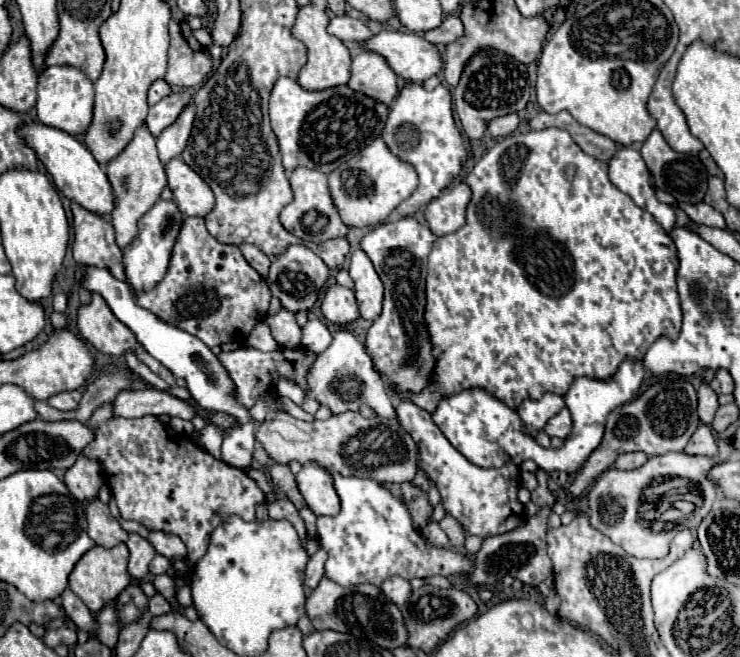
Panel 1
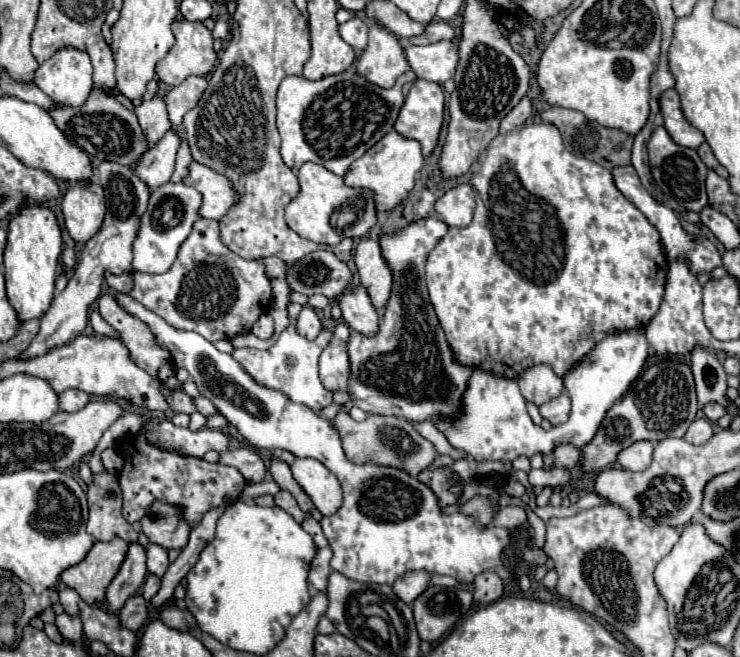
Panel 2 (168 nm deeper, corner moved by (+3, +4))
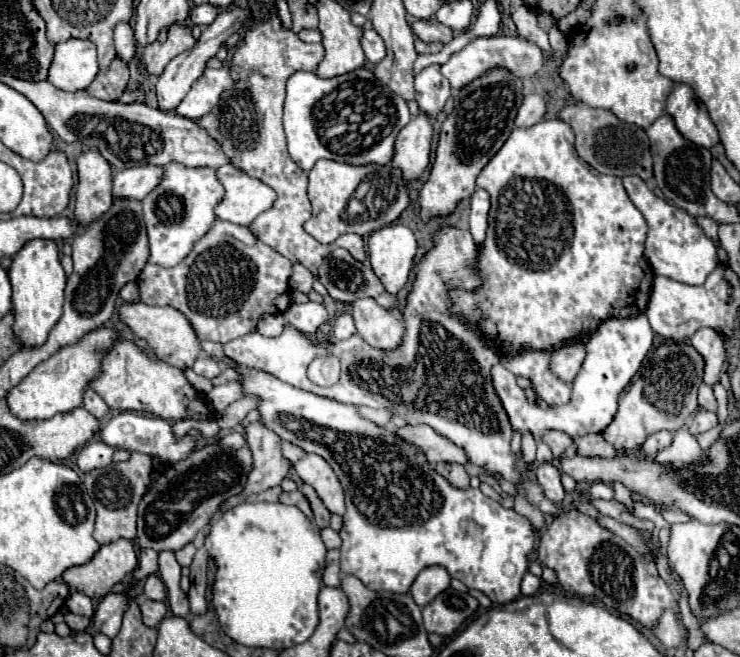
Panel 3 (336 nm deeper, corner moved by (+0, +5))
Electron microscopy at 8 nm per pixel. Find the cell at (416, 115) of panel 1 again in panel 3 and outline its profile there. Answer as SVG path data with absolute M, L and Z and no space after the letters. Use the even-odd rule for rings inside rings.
M437 64L425 68L421 74L417 74L415 78L415 100L419 104L419 110L431 118L435 118L447 98L451 94L451 86L447 82L447 78L443 78L437 70Z

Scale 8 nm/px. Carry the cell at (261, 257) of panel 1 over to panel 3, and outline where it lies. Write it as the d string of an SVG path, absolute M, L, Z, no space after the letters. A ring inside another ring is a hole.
M293 264L293 272L289 278L289 288L299 292L309 292L313 286L313 274L303 264Z

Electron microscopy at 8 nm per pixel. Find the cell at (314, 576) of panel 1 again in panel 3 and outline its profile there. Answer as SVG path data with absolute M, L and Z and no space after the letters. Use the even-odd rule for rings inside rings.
M329 550L325 558L325 570L323 570L323 584L325 586L339 586L341 582L341 570L339 570L339 550Z

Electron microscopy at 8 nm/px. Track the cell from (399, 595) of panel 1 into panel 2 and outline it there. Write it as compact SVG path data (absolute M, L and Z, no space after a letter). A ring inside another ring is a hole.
M410 571L394 583L394 593L404 603L410 605L418 595L422 595L422 591L426 591L426 587L430 587L430 573L428 571Z

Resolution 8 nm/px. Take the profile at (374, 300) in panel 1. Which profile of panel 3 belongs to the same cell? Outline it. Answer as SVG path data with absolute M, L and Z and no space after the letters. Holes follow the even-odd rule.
M401 224L375 230L367 240L371 268L389 294L397 294L407 284L415 252L415 236L407 226Z

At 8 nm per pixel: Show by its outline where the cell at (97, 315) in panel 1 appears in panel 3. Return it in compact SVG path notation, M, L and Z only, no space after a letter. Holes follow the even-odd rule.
M125 302L117 308L117 312L119 312L121 322L125 326L129 326L129 330L137 338L147 340L147 344L151 346L151 350L155 354L163 354L161 358L165 362L169 362L170 365L181 369L192 368L201 354L199 340L197 340L193 328L189 326L187 318L179 310L173 310L169 306L163 306L163 308L161 306L149 306L143 302Z

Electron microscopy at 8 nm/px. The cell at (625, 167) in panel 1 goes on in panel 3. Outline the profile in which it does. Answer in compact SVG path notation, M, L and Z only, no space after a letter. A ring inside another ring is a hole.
M625 176L623 180L631 202L637 206L637 210L645 216L649 224L645 258L649 260L655 274L663 274L685 284L703 284L707 274L719 266L715 244L703 234L703 230L693 222L693 218L685 210L675 208L665 200L657 198L645 180L641 180L639 176Z

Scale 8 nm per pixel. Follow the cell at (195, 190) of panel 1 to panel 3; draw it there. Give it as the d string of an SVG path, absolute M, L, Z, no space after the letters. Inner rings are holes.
M231 164L219 166L217 180L225 188L223 200L215 206L215 216L233 224L247 226L275 202L275 190L237 170Z

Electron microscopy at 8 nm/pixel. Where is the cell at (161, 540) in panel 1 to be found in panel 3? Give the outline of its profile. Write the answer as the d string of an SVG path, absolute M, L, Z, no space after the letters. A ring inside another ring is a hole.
M217 444L201 446L189 458L171 464L153 488L141 498L137 510L137 544L141 548L179 550L205 528L219 512L219 504L241 492L247 474L253 468L253 456L247 446L239 450L219 448Z

